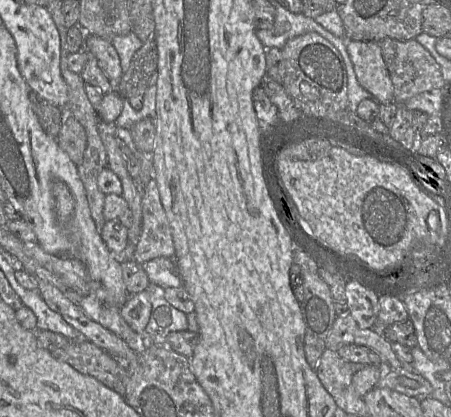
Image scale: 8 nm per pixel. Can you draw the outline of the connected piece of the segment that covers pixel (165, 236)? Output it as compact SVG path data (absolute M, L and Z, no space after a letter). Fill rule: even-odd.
M154 178L148 182L143 191L141 207L141 235L133 252L133 260L143 264L158 257L174 259L172 230Z

